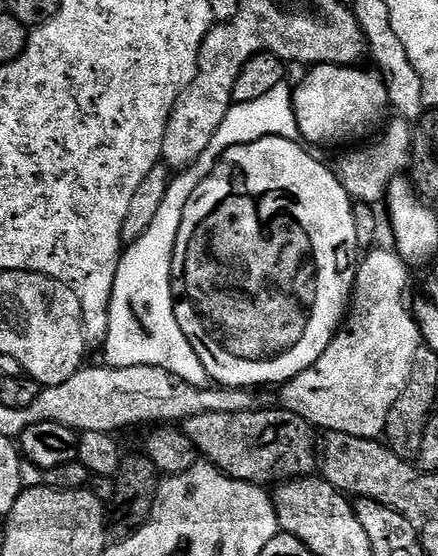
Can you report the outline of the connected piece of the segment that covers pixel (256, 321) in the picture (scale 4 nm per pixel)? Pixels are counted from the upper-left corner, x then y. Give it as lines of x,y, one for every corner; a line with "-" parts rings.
265,136
263,140
230,148
219,158
212,174
208,174
208,178
204,178
200,186
196,186
196,194
188,198
188,206
184,206
184,218
180,222
180,234
176,238
170,275
176,322
180,322
180,330
184,330
200,362
204,362
207,377
223,388
254,390
257,389
257,384
281,386
287,380
296,378
296,374
308,370
308,366
312,366
316,358
324,354
328,342
332,342
335,332
342,327
350,307
354,295
354,279
360,263
354,204
337,175
331,169
329,172
316,157
309,156
305,150
307,151
299,141
285,140
279,136

